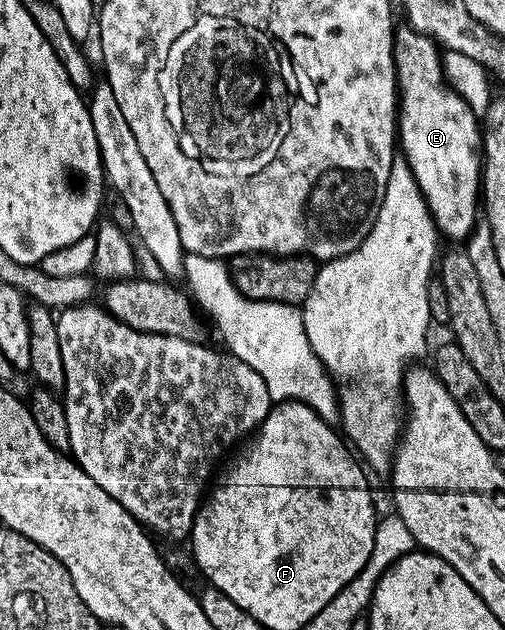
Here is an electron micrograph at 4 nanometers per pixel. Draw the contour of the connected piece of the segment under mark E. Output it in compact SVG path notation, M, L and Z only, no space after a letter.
M407 25L397 26L394 31L394 42L392 52L396 54L396 81L398 84L398 145L402 155L407 159L413 176L417 179L418 189L424 195L425 205L432 219L436 223L437 232L441 236L449 235L452 239L467 240L472 233L472 228L478 222L478 208L482 203L482 127L475 113L471 111L470 105L452 88L444 76L444 64L442 62L442 51L435 39L429 35L418 33L413 27Z

